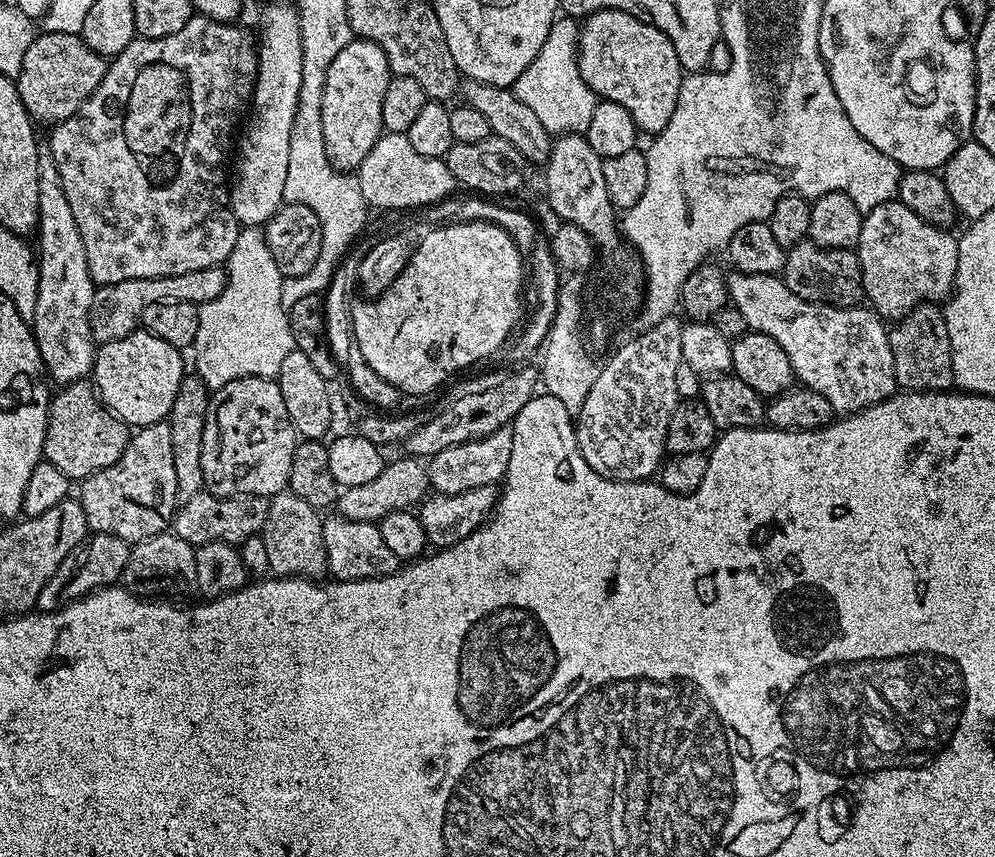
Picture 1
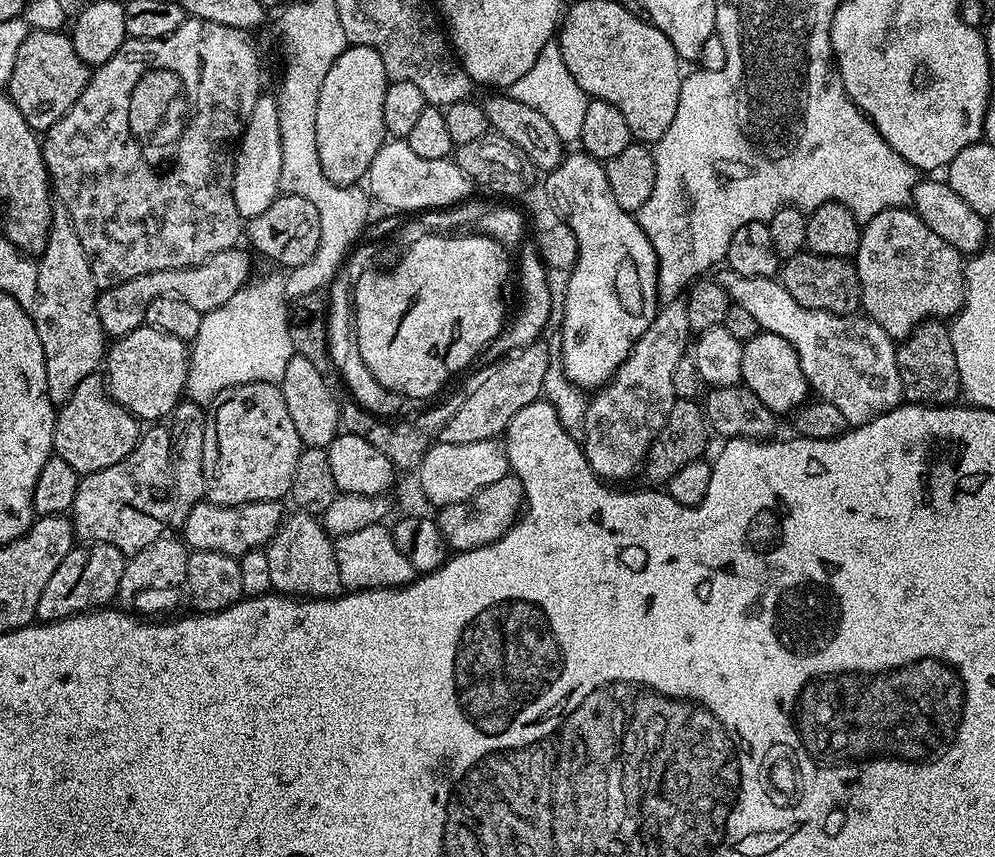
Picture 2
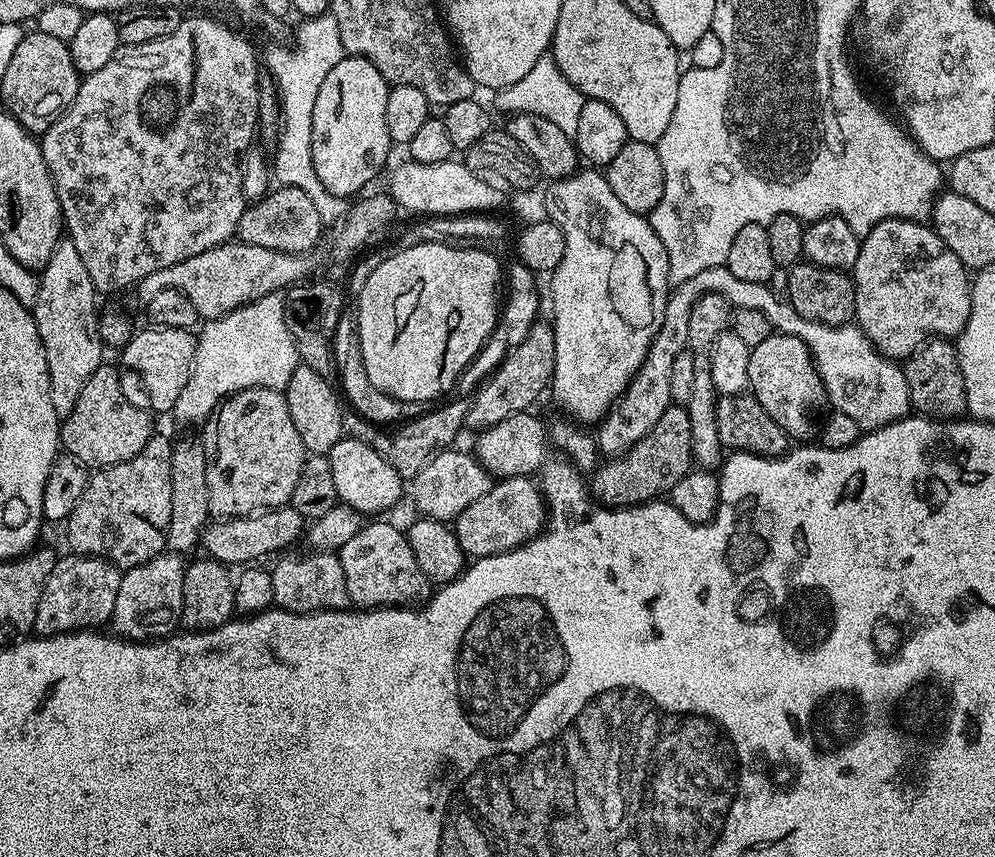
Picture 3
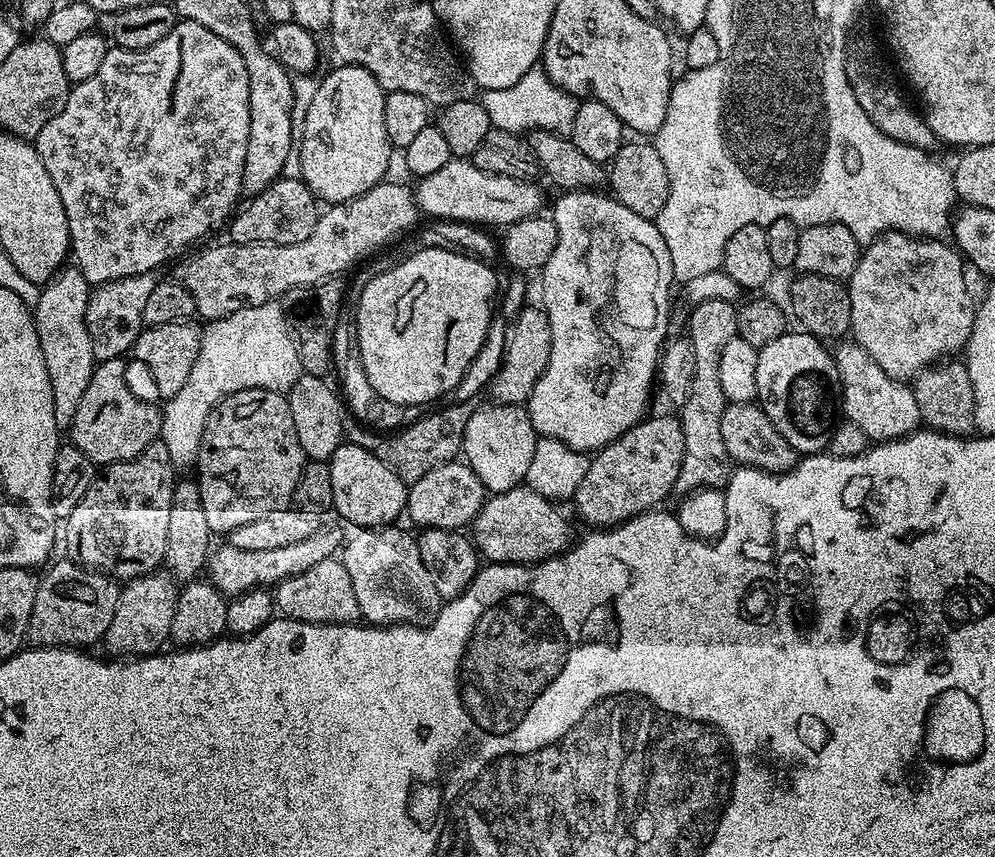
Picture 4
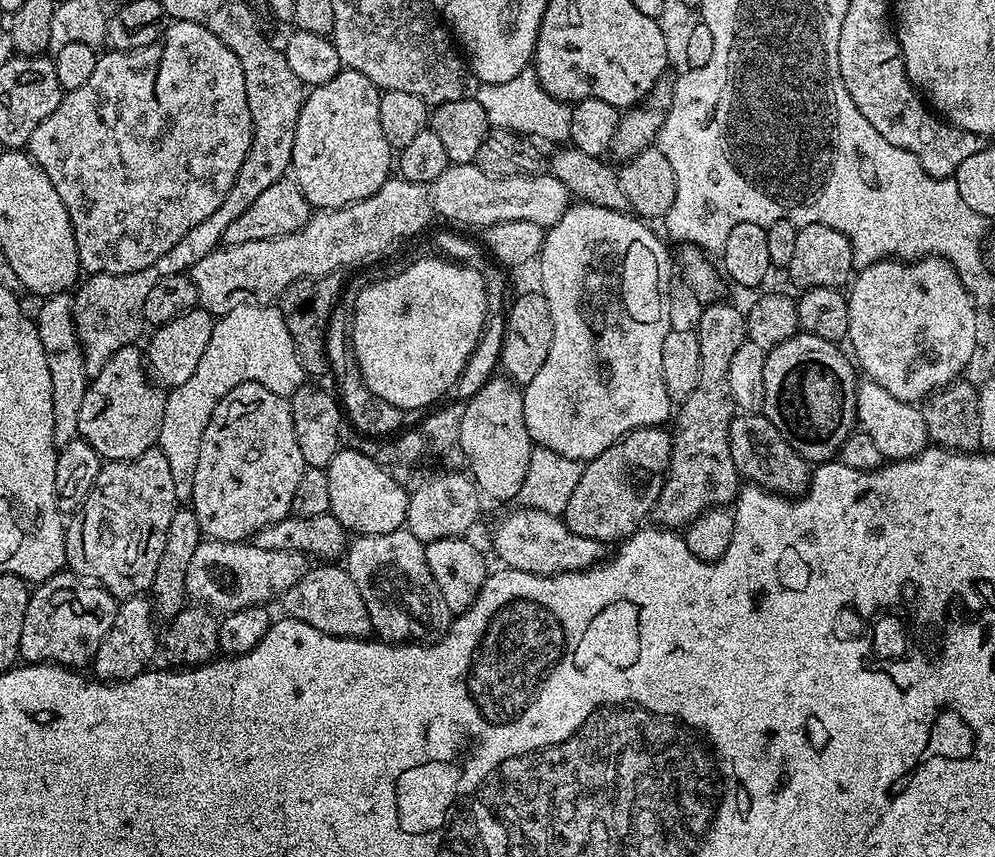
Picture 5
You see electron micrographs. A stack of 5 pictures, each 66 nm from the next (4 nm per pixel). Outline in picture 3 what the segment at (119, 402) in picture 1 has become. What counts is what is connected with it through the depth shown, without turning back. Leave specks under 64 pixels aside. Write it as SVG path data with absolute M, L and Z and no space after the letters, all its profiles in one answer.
M147 326L133 331L132 337L122 349L124 364L132 372L140 375L144 383L144 392L148 395L147 403L153 413L171 413L174 402L178 402L178 394L186 387L190 378L190 370L194 362L196 336L186 328L158 328Z

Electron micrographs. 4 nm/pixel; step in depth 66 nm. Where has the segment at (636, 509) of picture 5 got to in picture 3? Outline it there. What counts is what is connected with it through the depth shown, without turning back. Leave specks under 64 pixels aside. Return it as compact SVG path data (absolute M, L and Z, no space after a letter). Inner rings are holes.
M673 406L662 414L646 438L639 440L629 452L605 459L591 473L590 491L599 503L613 508L630 508L663 497L687 472L693 471L690 442L690 414L687 407ZM592 477L592 480L591 480Z

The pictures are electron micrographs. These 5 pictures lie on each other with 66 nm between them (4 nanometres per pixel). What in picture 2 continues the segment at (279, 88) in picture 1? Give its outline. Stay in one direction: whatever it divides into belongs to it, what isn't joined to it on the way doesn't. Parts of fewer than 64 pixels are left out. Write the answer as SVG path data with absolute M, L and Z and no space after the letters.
M261 94L258 102L254 102L254 110L248 119L248 125L244 128L244 135L240 137L238 151L236 153L236 169L232 179L232 193L234 194L234 206L238 206L238 214L245 221L253 220L262 210L274 202L274 198L281 195L280 179L282 178L282 130L278 124L278 102L276 96Z

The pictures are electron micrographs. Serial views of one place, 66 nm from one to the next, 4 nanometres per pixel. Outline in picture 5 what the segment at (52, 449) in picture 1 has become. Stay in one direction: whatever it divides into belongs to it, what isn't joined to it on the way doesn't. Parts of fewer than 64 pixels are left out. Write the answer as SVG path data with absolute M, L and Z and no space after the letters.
M128 344L118 350L100 373L91 377L86 398L82 398L82 411L78 413L79 439L85 440L104 462L133 460L160 443L165 393L150 379L145 357L138 349L136 344Z

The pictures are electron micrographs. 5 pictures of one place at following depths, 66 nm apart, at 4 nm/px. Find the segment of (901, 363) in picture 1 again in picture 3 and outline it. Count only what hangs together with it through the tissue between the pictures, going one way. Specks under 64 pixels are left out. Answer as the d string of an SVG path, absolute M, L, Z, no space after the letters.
M951 339L927 340L903 361L902 367L912 399L912 408L919 415L930 416L934 420L955 420L967 413L966 382L962 378L962 366L956 357L956 345Z

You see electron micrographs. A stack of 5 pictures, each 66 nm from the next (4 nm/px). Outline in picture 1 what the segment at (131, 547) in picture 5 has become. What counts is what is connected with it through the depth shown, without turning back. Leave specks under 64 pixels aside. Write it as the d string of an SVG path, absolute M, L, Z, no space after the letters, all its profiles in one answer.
M161 422L133 431L126 450L122 450L122 458L118 458L114 466L106 466L79 481L78 488L78 499L82 510L86 510L89 533L105 532L135 542L165 531L176 514L180 496L178 478L174 474L174 442L170 442L170 426Z

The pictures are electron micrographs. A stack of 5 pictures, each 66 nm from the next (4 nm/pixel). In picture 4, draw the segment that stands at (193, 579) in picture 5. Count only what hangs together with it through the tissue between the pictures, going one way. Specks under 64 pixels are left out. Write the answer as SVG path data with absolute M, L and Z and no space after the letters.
M321 523L315 530L314 534L310 534L310 538L306 538L302 542L293 542L291 546L286 546L282 550L238 550L231 546L223 546L211 553L206 565L207 579L220 592L223 592L225 597L231 598L241 596L244 592L248 592L251 588L257 586L275 586L281 580L285 580L288 576L294 574L302 574L302 570L310 570L310 566L318 566L318 562L326 562L333 559L343 549L346 539L346 532L339 528L341 525Z

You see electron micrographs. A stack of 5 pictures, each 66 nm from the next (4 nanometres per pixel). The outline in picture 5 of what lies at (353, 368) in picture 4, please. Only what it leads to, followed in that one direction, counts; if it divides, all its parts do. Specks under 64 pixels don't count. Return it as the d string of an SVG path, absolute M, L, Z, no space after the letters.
M337 306L332 311L332 321L328 324L328 367L331 379L336 379L334 392L340 401L340 407L347 423L349 420L364 436L384 436L380 438L388 438L399 433L405 425L411 426L417 423L418 412L415 408L402 409L394 406L390 402L378 398L378 394L374 394L374 390L370 390L370 386L366 386L366 382L362 378L362 370L356 361L356 355L352 352L351 319L351 307Z

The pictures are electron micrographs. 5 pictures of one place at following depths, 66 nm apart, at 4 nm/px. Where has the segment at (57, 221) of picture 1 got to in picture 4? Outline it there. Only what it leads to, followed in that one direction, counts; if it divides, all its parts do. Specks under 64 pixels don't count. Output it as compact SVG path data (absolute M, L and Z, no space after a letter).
M65 266L43 285L34 306L34 319L42 346L44 372L50 374L50 390L54 394L54 422L61 430L72 427L74 410L82 402L82 394L96 369L97 360L90 342L90 330L86 330L86 306L90 286L75 266Z

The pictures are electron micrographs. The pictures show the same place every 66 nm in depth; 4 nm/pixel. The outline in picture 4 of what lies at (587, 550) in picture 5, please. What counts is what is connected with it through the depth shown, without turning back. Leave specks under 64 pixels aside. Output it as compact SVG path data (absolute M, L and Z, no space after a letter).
M519 486L505 492L489 495L472 519L470 539L476 546L477 552L485 561L493 564L534 564L549 558L555 558L568 551L573 543L572 528L568 520L559 512L553 501L538 494L530 487Z

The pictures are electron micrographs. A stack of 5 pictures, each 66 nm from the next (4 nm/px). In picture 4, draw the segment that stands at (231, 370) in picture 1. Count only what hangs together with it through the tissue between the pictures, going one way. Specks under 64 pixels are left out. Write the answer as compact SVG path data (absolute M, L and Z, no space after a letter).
M279 303L243 308L221 320L205 323L202 346L194 358L194 370L178 394L167 397L162 408L162 426L158 439L170 450L173 469L188 468L200 458L200 444L212 410L238 390L265 388L287 394L302 375L300 349L296 337L284 320Z

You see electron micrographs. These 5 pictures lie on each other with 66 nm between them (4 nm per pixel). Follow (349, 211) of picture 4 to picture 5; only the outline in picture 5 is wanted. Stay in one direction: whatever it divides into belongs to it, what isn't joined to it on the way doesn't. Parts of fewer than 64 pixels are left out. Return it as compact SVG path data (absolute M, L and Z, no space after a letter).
M389 178L374 194L370 194L370 198L362 198L341 208L313 211L306 226L302 226L294 234L221 246L206 254L206 258L202 258L198 266L190 269L192 281L198 290L199 307L206 309L213 318L219 318L230 314L230 310L238 310L238 306L271 305L279 301L282 293L295 280L304 280L308 276L331 276L339 273L339 268L360 268L363 264L378 263L399 244L414 239L431 220L434 220L434 209L429 185L415 184L403 178Z

